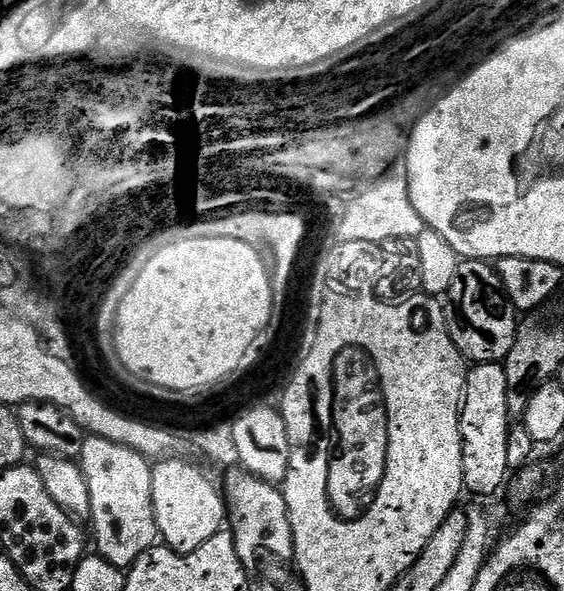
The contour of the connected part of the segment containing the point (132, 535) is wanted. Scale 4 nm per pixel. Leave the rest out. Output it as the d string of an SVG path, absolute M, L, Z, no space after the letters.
M90 435L82 441L80 466L88 481L88 497L92 497L89 522L94 523L93 546L95 543L97 554L112 565L129 569L160 539L152 501L154 469L151 460L116 441Z

